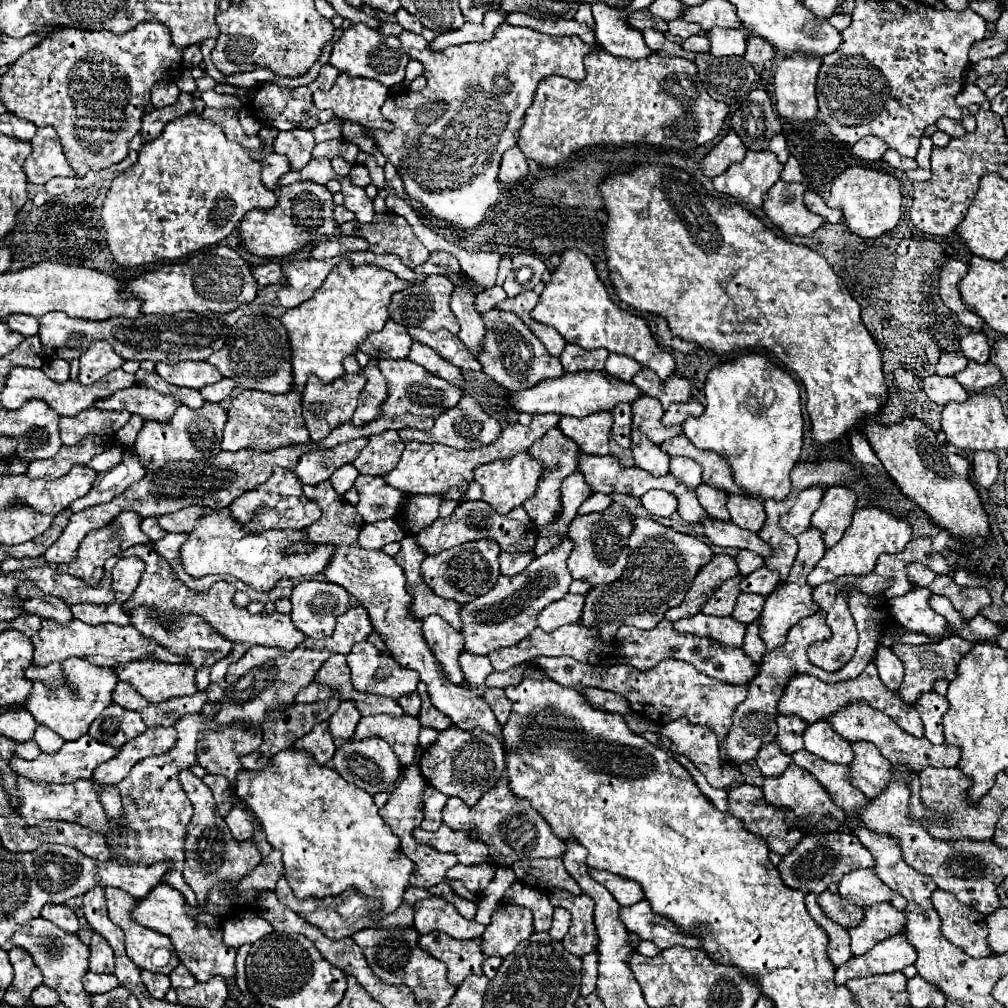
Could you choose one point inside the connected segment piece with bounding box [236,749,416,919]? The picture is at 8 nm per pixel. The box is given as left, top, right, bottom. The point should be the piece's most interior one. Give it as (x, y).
(332, 839)

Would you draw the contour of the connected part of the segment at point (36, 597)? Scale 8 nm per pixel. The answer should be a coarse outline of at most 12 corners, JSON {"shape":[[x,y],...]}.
{"shape":[[32,585],[18,589],[28,597],[26,611],[42,619],[68,625],[70,607],[52,595],[42,595]]}

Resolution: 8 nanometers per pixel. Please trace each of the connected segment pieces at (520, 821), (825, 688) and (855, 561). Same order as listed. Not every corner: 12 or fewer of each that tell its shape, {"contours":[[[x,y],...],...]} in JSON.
{"contours":[[[502,777],[474,807],[450,797],[442,821],[474,829],[496,867],[562,857],[530,801]],[[870,663],[856,679],[824,683],[790,677],[780,715],[820,721],[848,701],[866,699],[906,733],[922,721],[898,693],[888,693]],[[856,509],[842,539],[826,549],[808,585],[870,575],[882,553],[910,541],[906,521]]]}

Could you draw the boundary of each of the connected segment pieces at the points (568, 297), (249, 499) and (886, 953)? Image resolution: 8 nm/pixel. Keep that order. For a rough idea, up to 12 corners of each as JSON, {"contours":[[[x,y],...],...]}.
{"contours":[[[562,253],[532,319],[660,379],[672,355],[608,297],[592,261]],[[294,471],[268,483],[228,509],[248,533],[306,529],[320,507]],[[904,933],[876,943],[836,969],[836,985],[916,961]]]}

